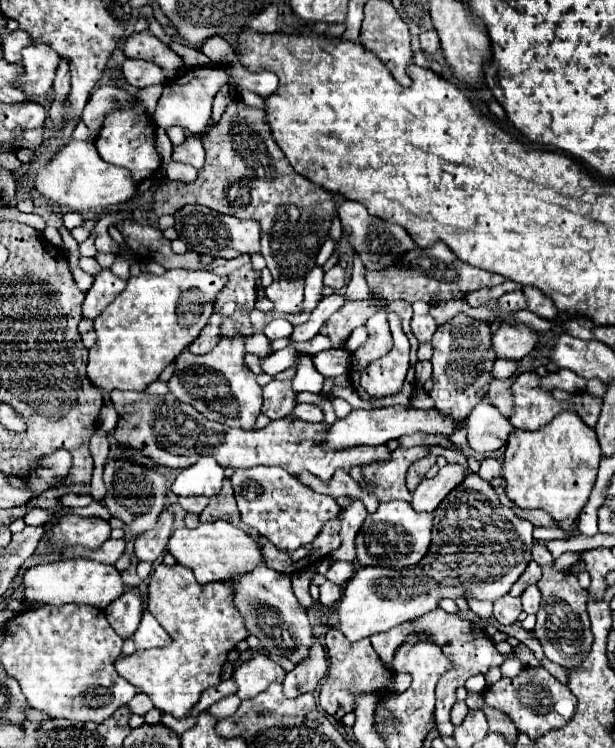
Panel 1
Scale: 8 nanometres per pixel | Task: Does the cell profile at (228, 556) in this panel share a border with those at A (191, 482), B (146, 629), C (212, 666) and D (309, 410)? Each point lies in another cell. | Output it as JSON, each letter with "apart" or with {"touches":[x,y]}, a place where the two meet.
{"A":"apart","B":"apart","C":{"touches":[195,577]},"D":"apart"}

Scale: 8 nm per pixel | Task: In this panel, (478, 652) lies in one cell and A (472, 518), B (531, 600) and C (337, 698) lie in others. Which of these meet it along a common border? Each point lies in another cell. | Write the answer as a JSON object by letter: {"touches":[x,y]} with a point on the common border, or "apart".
{"A":{"touches":[404,622]},"B":"apart","C":{"touches":[379,657]}}

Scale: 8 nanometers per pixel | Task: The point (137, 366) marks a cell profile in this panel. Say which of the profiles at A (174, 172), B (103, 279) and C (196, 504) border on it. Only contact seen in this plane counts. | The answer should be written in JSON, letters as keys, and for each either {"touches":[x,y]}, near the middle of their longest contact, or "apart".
{"A":"apart","B":{"touches":[110,302]},"C":"apart"}

